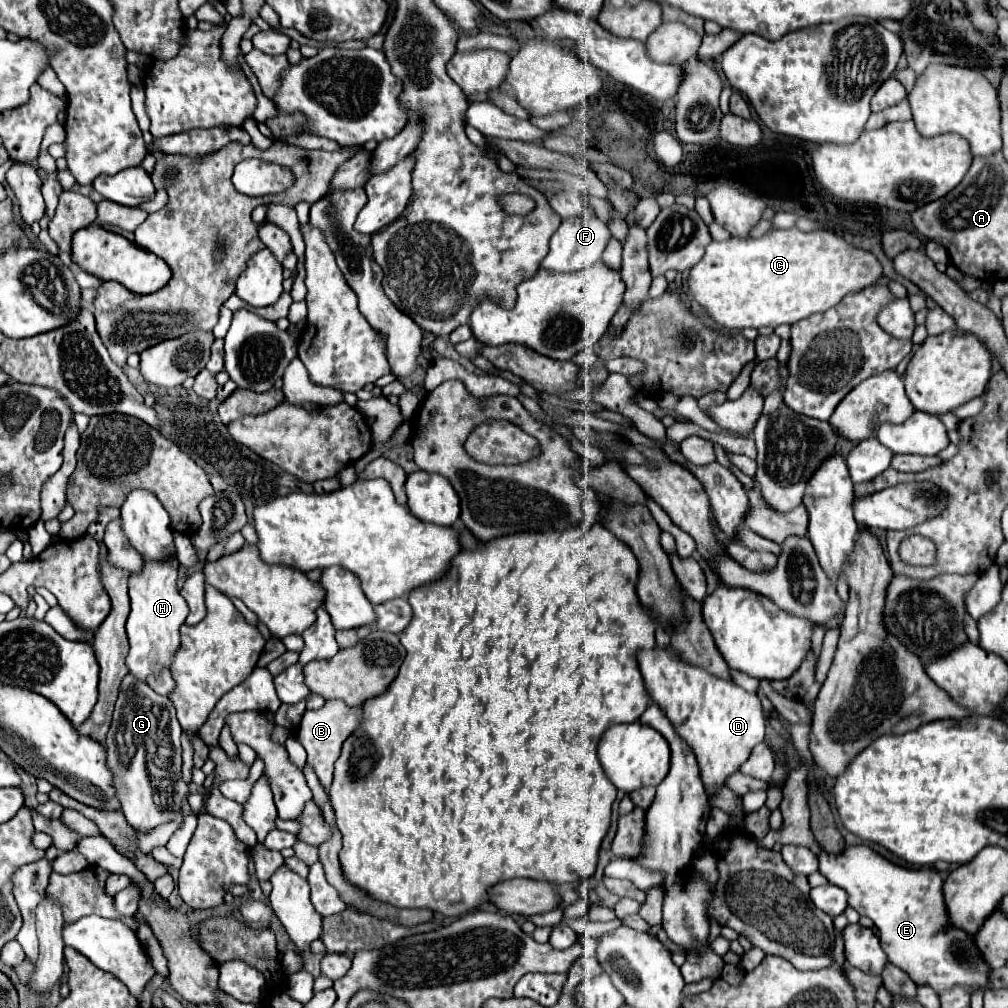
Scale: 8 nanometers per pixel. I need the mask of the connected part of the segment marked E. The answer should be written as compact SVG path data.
M866 844L848 846L838 854L820 850L818 864L820 864L820 872L828 878L830 884L840 886L842 890L848 892L848 906L856 908L860 912L860 916L868 916L874 922L888 960L892 964L900 966L916 984L930 984L936 992L940 992L940 990L948 990L956 984L974 988L974 986L982 986L988 982L990 968L980 958L974 938L968 936L966 932L950 926L948 912L944 906L944 896L942 896L944 882L936 870L932 870L932 868L916 870L916 868L896 866Z

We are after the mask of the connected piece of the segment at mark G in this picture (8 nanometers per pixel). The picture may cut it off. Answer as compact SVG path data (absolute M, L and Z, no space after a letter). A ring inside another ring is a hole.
M126 674L116 700L114 720L106 734L108 764L116 776L118 798L130 826L146 832L162 822L174 820L182 812L188 796L188 784L180 780L182 768L182 728L174 704L156 694L146 682Z

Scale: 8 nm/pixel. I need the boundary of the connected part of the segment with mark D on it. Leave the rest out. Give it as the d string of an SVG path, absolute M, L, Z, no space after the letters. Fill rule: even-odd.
M642 650L638 652L638 662L646 694L664 710L674 732L692 748L704 788L710 794L716 794L718 788L740 770L740 764L748 760L752 748L764 742L766 720L760 698L738 688L734 682L680 662L670 650Z

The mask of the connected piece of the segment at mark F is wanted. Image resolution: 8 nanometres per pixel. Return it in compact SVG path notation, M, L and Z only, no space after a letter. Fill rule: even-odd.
M584 214L574 218L564 218L560 228L550 238L550 252L542 260L542 266L554 272L574 272L578 268L586 268L588 264L594 264L600 260L608 240L610 240L608 226L598 218L598 214Z

